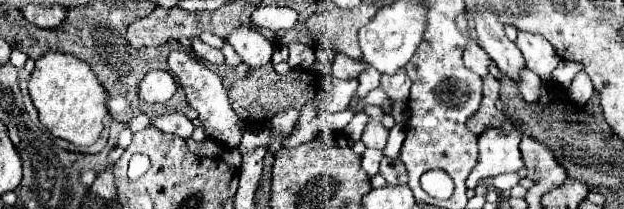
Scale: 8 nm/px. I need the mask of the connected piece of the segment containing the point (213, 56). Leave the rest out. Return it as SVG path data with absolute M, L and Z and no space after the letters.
M192 39L192 49L196 53L198 59L206 61L206 63L212 63L212 65L222 65L224 63L224 55L220 49L214 49L206 43L202 43L200 39Z

